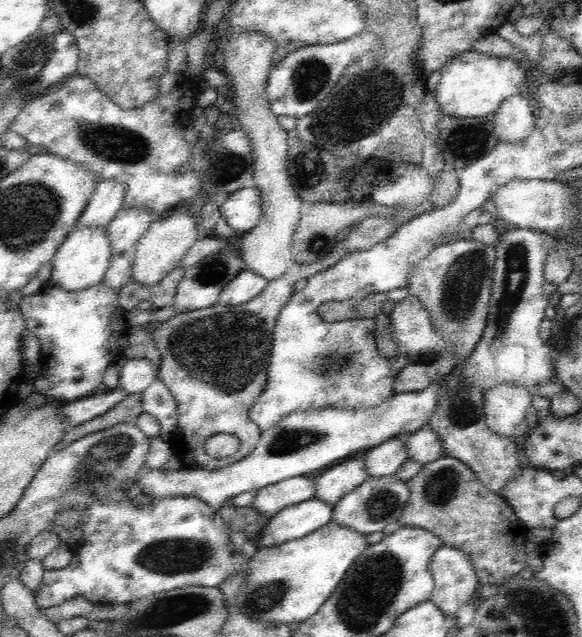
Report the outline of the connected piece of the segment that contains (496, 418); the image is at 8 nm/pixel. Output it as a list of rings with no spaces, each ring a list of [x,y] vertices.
[[[500,382],[483,393],[487,426],[496,434],[514,438],[514,429],[525,419],[533,397],[528,386]]]

